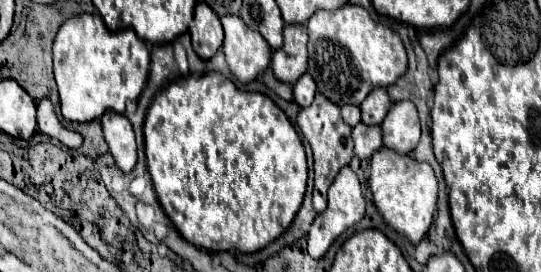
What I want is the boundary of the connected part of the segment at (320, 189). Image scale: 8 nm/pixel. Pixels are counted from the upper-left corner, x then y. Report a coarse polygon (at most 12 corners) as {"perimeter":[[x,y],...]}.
{"perimeter":[[322,93],[300,111],[314,153],[314,209],[354,157],[352,129]]}

